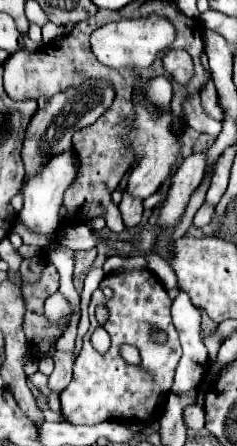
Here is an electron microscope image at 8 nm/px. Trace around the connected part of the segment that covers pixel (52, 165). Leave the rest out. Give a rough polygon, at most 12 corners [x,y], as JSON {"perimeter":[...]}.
{"perimeter":[[71,150],[23,186],[19,222],[35,234],[59,228],[63,192],[77,176]]}

